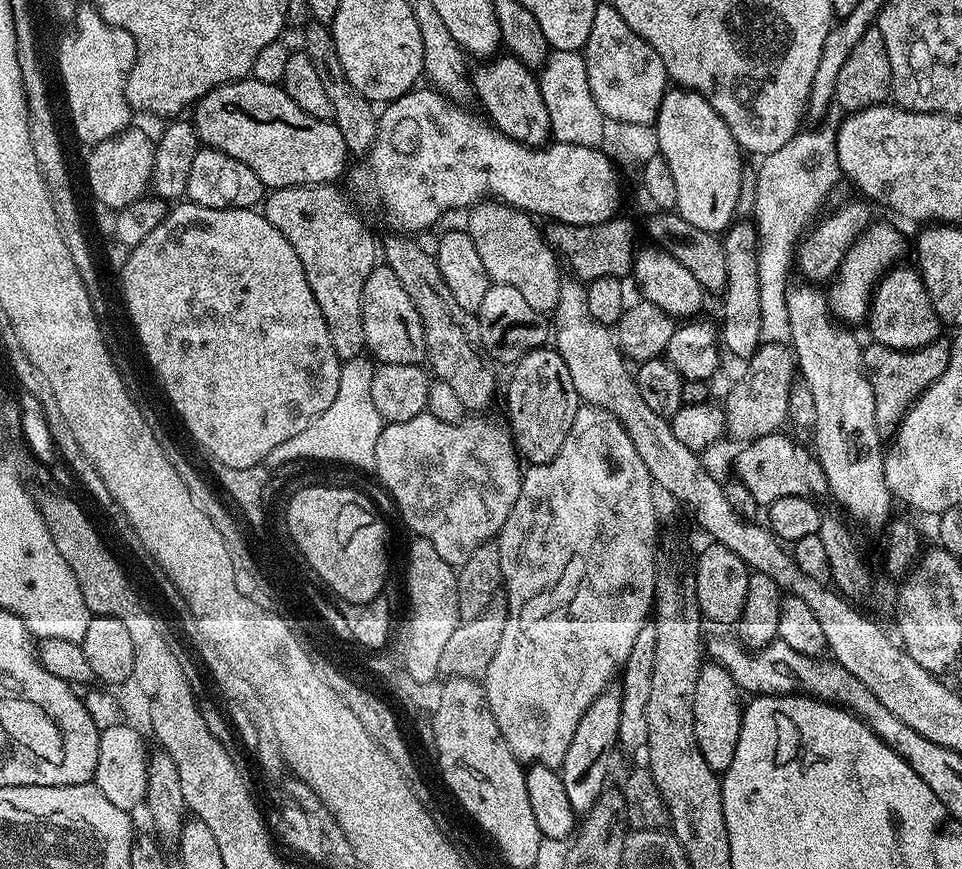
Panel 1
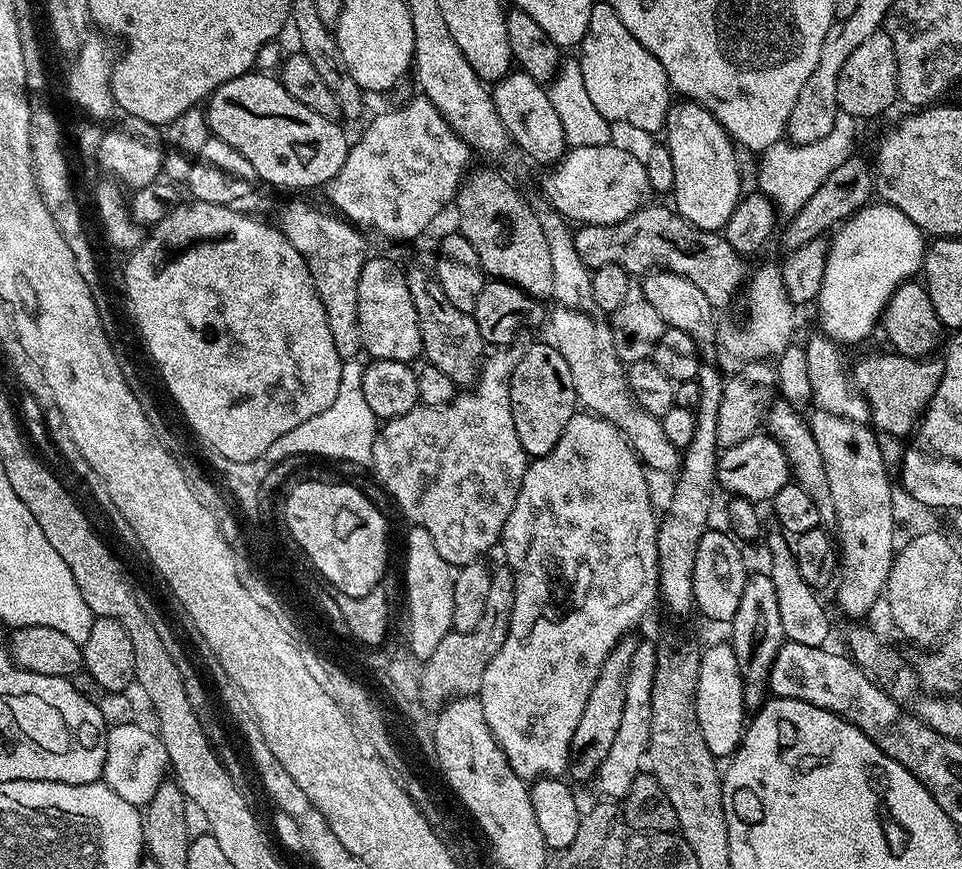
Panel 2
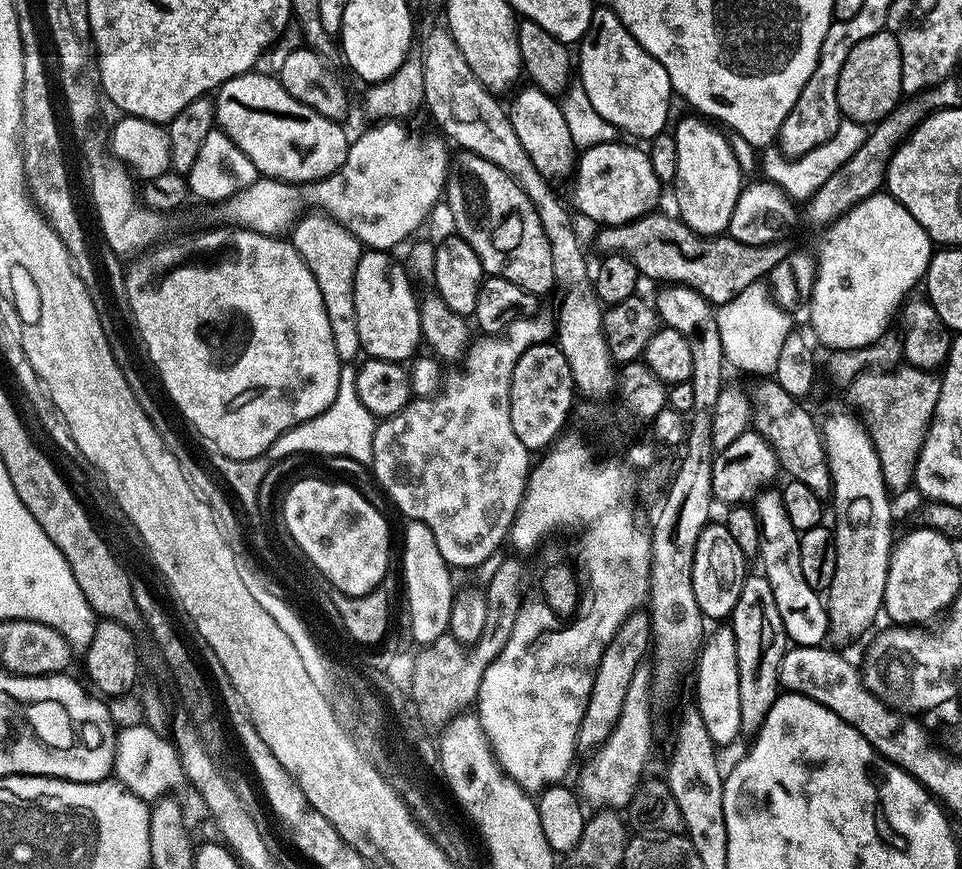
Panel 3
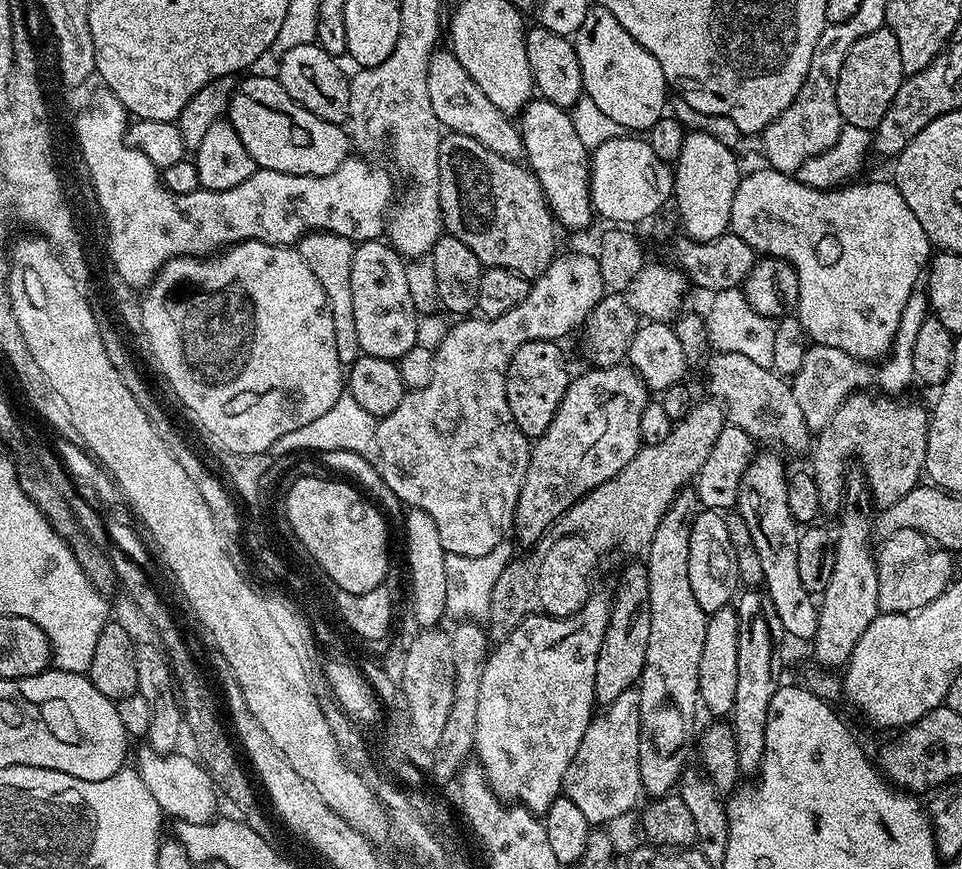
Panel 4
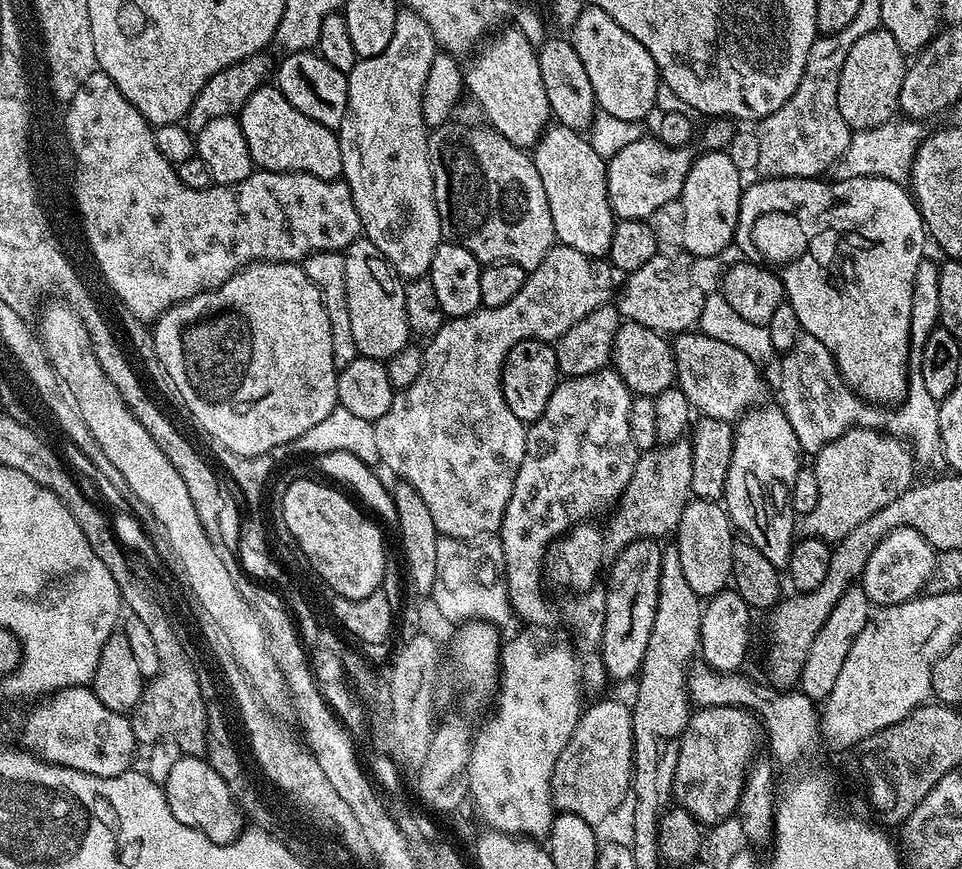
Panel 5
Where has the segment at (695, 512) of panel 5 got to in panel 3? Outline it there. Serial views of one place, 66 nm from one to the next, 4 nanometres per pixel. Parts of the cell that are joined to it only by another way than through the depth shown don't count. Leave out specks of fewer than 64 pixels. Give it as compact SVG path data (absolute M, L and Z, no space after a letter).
M709 522L698 534L698 546L694 546L694 602L698 602L698 610L709 621L727 621L734 606L738 606L738 594L742 594L746 575L744 564L746 557L723 522Z

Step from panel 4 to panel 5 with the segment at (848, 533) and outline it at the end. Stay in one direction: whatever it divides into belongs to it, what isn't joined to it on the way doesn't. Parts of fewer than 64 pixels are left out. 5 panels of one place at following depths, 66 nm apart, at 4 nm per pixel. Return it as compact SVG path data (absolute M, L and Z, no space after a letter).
M853 586L838 598L838 606L830 610L830 618L822 622L822 630L814 634L814 642L810 642L810 654L806 654L804 669L798 681L799 691L809 696L813 702L827 700L830 690L834 690L834 682L838 682L838 673L846 663L846 654L850 654L850 646L858 634L868 625L870 619L870 601L863 587Z

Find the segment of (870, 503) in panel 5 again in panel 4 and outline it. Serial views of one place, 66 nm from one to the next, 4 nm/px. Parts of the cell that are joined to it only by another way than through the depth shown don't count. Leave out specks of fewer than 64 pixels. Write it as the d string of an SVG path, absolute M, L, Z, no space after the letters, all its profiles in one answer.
M864 390L853 392L836 411L830 423L815 437L814 447L810 452L810 471L818 482L821 509L825 513L841 511L840 503L844 500L844 471L848 468L848 459L851 456L860 456L861 462L864 463L864 476L868 479L868 488L880 508L889 508L891 504L898 502L898 498L910 494L910 490L917 488L922 480L928 449L929 419L929 413L920 404L907 404L904 400L887 400L884 396L867 396Z

